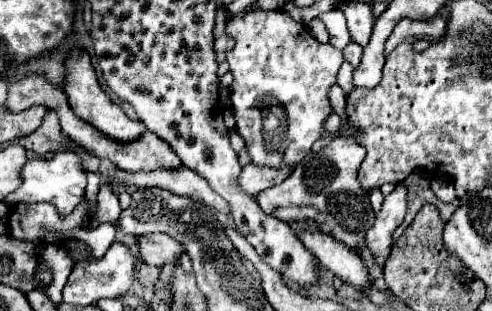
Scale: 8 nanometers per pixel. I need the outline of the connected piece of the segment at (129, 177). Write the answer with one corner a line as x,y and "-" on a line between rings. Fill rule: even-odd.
183,166
183,170
179,170
179,174
167,174
163,170
155,170
155,172
121,172
121,180
127,186
159,186
165,188
173,194
179,196
191,196
195,200
201,200
203,204
207,204
209,208
217,210
221,216
229,216
231,214
231,206
227,204
225,198
219,198
219,194
215,194
211,190
211,186
207,182
203,182
203,178
199,178
199,174
195,174
193,170
187,170

